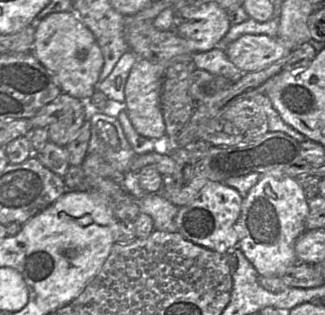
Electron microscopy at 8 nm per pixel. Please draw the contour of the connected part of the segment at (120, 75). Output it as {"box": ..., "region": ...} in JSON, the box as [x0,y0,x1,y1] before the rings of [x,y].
{"box":[96,51,139,103],"region":[[[127,51],[119,58],[111,73],[96,84],[96,89],[105,94],[110,100],[125,103],[124,88],[131,68],[139,59],[133,52]]]}

